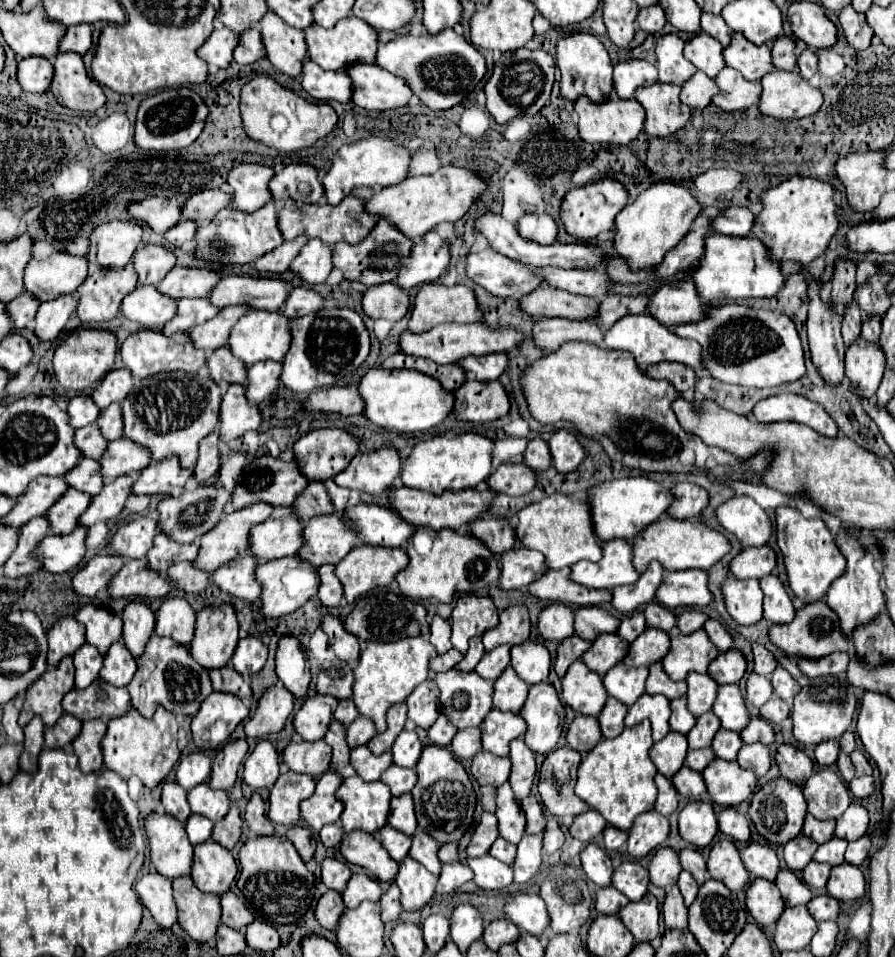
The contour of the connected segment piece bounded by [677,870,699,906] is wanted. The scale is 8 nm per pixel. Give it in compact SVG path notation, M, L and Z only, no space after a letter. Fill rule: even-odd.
M681 870L681 874L679 874L679 880L677 880L677 886L679 886L679 890L681 890L681 894L683 894L683 898L685 898L685 904L689 906L693 900L695 900L695 896L697 896L697 882L695 882L695 878L687 872L687 870Z

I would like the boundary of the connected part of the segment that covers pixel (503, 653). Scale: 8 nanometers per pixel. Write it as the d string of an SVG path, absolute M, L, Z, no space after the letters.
M497 646L483 654L481 662L477 664L475 672L487 680L499 678L499 674L509 666L509 650L511 646Z

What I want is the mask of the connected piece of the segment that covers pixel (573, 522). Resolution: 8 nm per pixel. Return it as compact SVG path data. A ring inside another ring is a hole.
M551 494L535 504L529 504L517 514L515 532L525 548L545 554L545 564L551 570L573 566L579 560L599 562L603 558L601 542L593 532L593 518L587 496L575 500L569 494Z

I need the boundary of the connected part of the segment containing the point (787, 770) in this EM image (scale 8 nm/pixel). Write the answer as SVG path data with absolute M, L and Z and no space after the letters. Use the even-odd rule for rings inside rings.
M781 744L777 748L775 762L779 766L781 776L785 776L787 780L791 780L793 784L799 784L799 786L803 786L805 778L809 778L809 774L813 774L811 758L791 744Z

